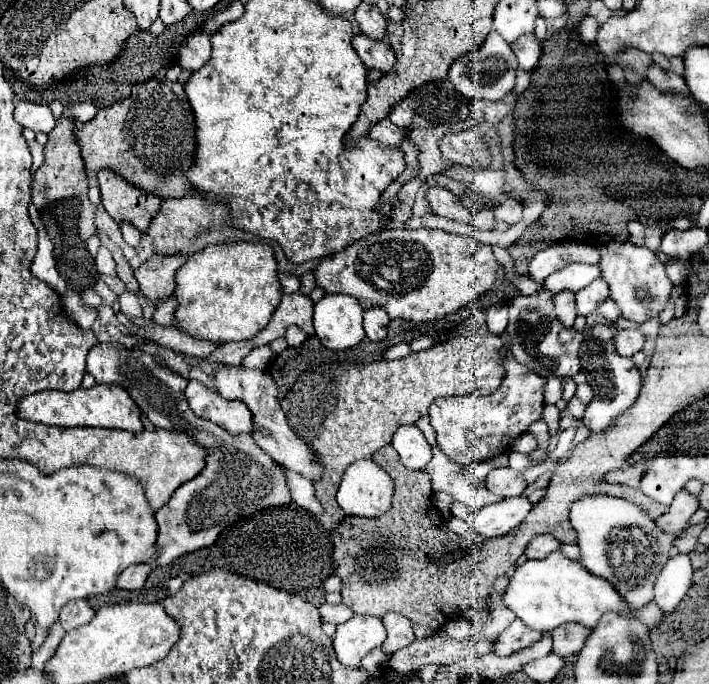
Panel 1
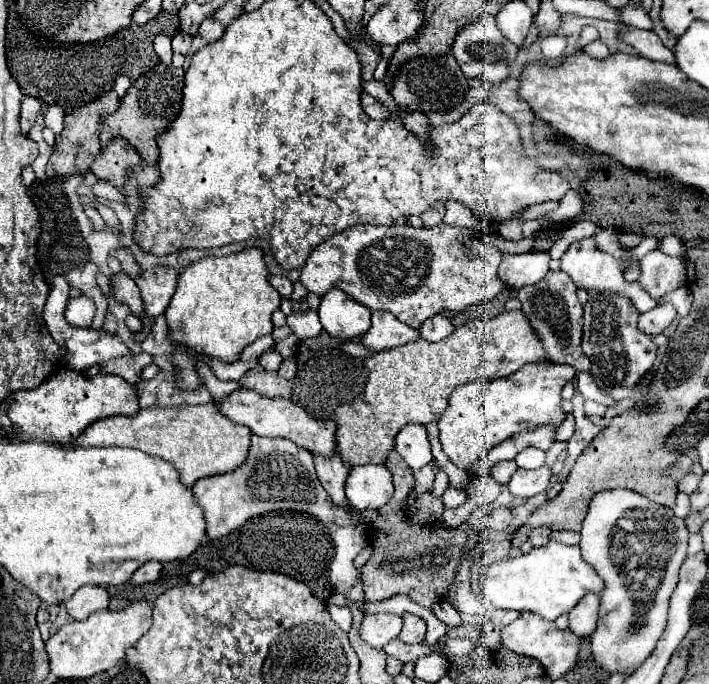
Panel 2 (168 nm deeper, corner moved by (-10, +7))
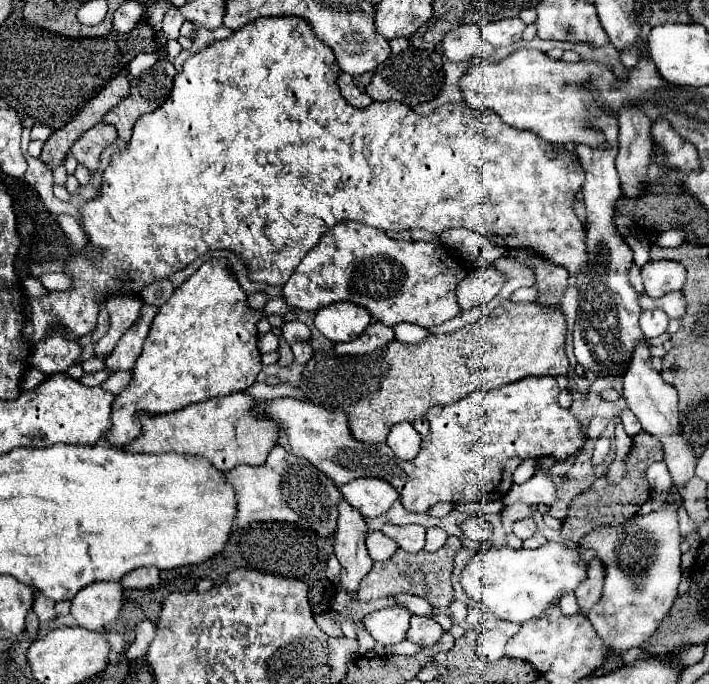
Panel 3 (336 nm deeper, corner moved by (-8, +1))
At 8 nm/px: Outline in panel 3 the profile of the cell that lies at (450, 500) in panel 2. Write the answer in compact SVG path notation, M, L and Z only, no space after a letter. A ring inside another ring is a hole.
M550 375L524 377L520 381L502 385L500 389L492 389L492 391L478 389L470 393L468 397L456 403L450 403L450 405L430 407L430 411L426 413L426 419L430 423L430 433L422 439L422 447L416 459L412 461L400 461L386 443L368 445L368 443L354 439L344 411L328 411L322 405L314 405L310 401L298 401L298 399L262 401L258 403L256 411L282 423L278 443L288 453L310 461L314 467L326 473L338 487L358 477L378 477L378 479L388 481L400 493L400 503L406 511L424 513L428 511L428 507L440 501L488 503L492 499L500 499L510 489L512 475L522 461L542 459L542 457L554 457L556 461L564 461L568 455L580 453L586 447L588 437L578 417L570 409L562 409L558 405L558 393L560 393L560 387L556 379Z

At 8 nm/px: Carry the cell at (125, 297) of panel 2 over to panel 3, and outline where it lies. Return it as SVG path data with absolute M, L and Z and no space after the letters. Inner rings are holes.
M48 273L40 277L40 283L48 291L68 291L72 287L72 279L64 273Z

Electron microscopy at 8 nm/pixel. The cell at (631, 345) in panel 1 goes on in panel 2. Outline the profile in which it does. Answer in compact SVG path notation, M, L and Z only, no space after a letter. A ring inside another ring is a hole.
M670 303L662 307L654 307L652 311L646 311L640 315L638 329L646 335L658 335L672 323L674 317L676 317L676 309Z

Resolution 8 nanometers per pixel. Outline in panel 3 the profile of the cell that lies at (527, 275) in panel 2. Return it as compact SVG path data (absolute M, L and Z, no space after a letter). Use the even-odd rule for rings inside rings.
M486 267L482 271L472 271L468 273L458 285L456 285L456 299L458 307L462 311L472 309L476 305L488 303L492 297L498 295L502 289L502 273L496 271L494 267Z

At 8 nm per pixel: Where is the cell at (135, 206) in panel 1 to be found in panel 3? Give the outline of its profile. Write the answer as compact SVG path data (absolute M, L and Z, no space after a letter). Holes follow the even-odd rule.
M98 123L92 129L88 129L86 133L82 133L80 139L76 139L76 143L72 145L72 155L76 157L76 161L80 165L88 167L90 171L96 171L98 157L100 157L102 149L106 145L114 143L116 139L118 139L118 135L112 125Z

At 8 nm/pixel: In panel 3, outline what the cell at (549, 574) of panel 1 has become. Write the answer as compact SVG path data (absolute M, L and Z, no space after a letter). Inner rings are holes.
M544 543L538 549L490 545L466 563L460 575L460 585L472 601L482 603L496 617L524 623L528 619L542 617L550 605L560 601L562 595L576 591L582 579L586 579L586 563L576 547L562 543Z

